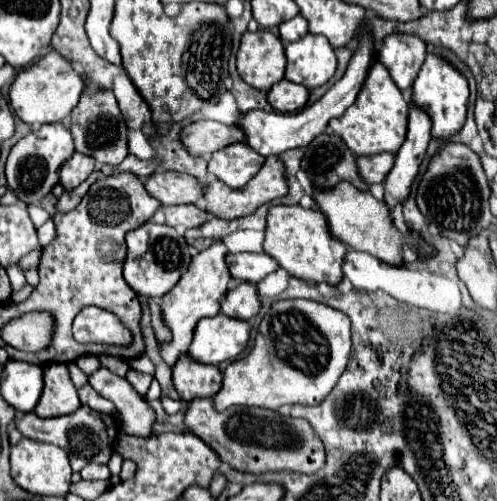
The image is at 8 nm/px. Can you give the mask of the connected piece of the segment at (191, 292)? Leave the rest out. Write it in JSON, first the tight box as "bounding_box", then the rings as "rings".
{"bounding_box":[160,242,232,366],"rings":[[[214,242],[208,250],[198,252],[192,258],[190,268],[186,270],[186,276],[182,276],[182,280],[178,280],[178,284],[164,296],[162,314],[164,314],[164,324],[172,330],[172,342],[160,346],[160,356],[168,366],[172,366],[178,360],[178,356],[188,350],[198,320],[220,312],[220,302],[226,296],[232,280],[226,264],[226,254],[228,248],[222,242]]]}

